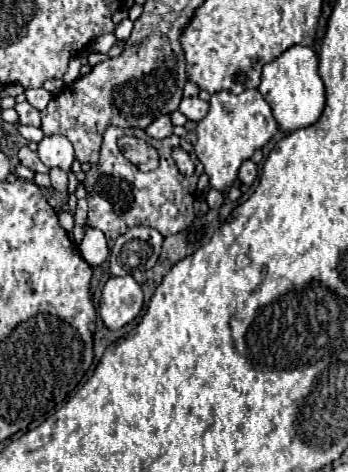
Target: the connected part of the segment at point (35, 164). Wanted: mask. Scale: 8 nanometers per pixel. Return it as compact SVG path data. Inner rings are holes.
M21 147L19 153L17 153L17 157L19 157L19 163L25 165L25 167L29 167L31 171L49 173L49 167L45 167L45 165L41 163L41 159L37 157L37 153L33 153L29 147Z

